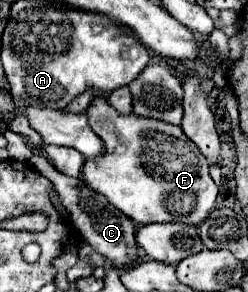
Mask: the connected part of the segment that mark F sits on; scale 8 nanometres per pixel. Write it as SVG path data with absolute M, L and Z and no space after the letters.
M96 97L92 105L88 107L88 121L90 127L104 139L106 143L106 155L96 159L86 159L82 169L82 179L88 187L92 187L98 193L104 193L104 197L120 209L126 217L134 219L138 225L146 223L188 223L188 225L200 225L208 213L216 207L218 199L218 185L208 175L208 161L192 143L184 131L178 125L170 125L156 119L136 117L136 115L120 115L116 113L104 97Z

